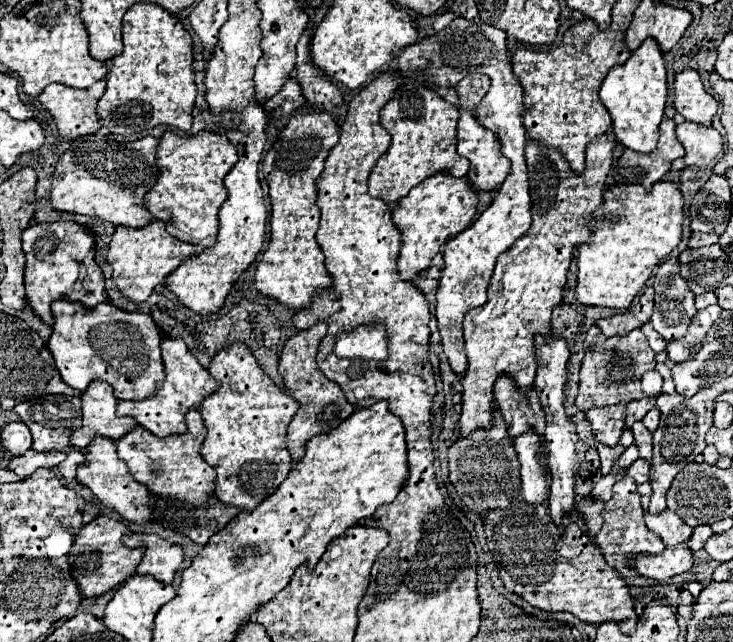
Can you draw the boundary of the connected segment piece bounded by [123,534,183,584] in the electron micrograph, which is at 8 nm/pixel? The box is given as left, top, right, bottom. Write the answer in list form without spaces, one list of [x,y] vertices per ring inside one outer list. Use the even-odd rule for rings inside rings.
[[[131,534],[131,540],[123,540],[129,548],[145,548],[143,560],[137,566],[137,574],[155,576],[159,582],[173,582],[175,572],[183,562],[181,546],[173,546],[155,534]]]

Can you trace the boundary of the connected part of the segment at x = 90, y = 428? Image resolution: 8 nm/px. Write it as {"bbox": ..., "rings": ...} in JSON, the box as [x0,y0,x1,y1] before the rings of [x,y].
{"bbox":[71,382,139,450],"rings":[[[93,382],[87,392],[81,394],[81,402],[83,428],[81,432],[73,432],[71,436],[71,446],[77,450],[85,450],[95,436],[119,440],[139,426],[137,420],[119,418],[115,414],[117,400],[113,396],[113,388],[107,382]]]}

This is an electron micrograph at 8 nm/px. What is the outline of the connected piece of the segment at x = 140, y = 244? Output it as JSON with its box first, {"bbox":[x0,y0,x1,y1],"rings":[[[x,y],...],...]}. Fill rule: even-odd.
{"bbox":[107,220,201,302],"rings":[[[153,220],[145,228],[127,228],[127,226],[117,226],[115,234],[111,236],[109,242],[109,252],[107,252],[107,262],[113,268],[113,280],[119,288],[119,292],[133,300],[133,302],[143,302],[151,296],[151,292],[165,282],[165,278],[179,268],[187,258],[197,256],[201,250],[197,246],[185,244],[175,240],[171,234],[167,234],[165,224],[159,220]]]}

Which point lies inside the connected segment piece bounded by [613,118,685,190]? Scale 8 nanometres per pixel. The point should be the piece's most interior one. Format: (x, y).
(647, 168)

